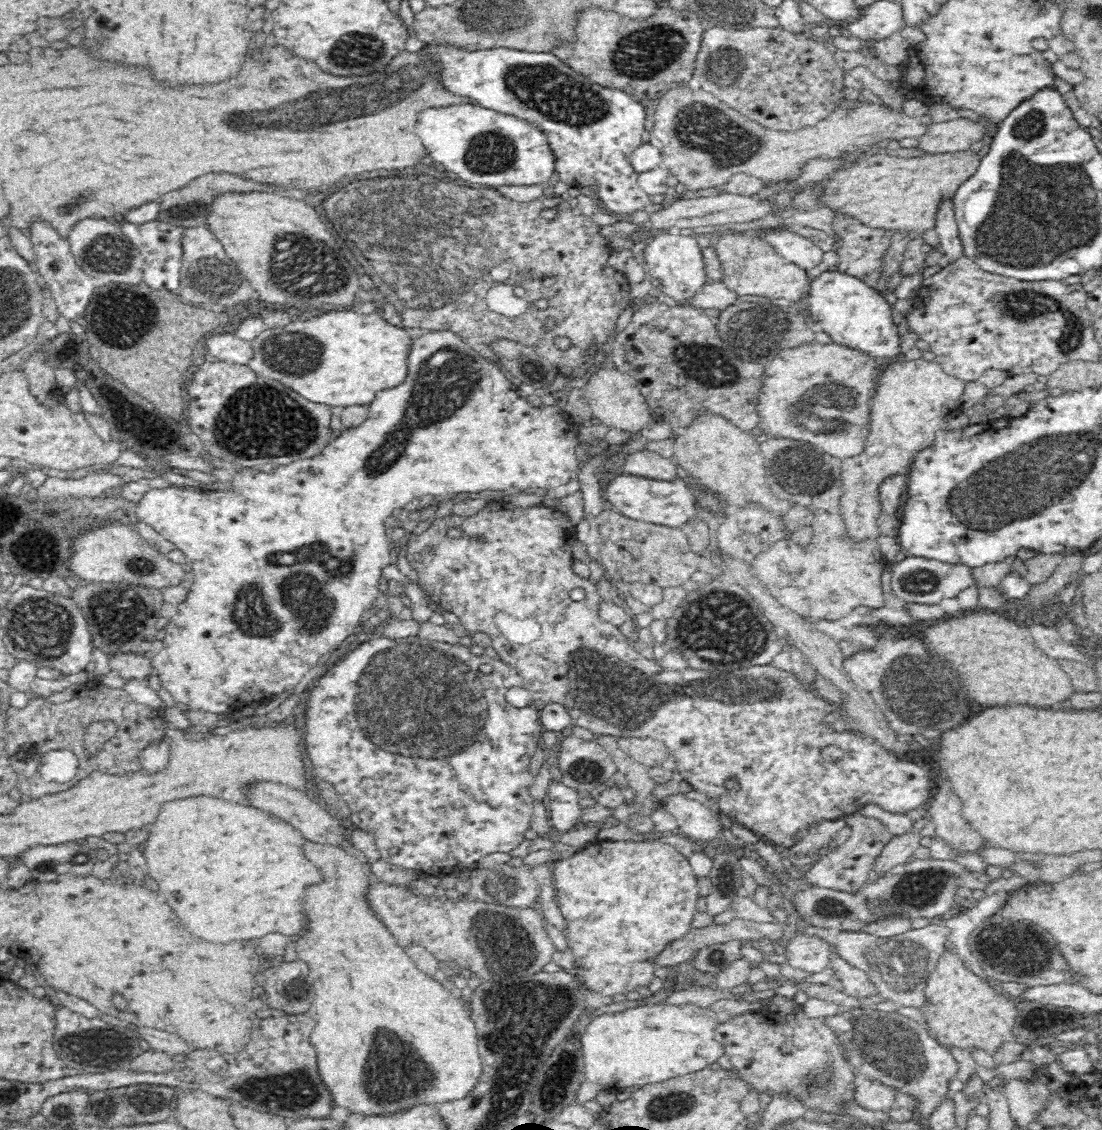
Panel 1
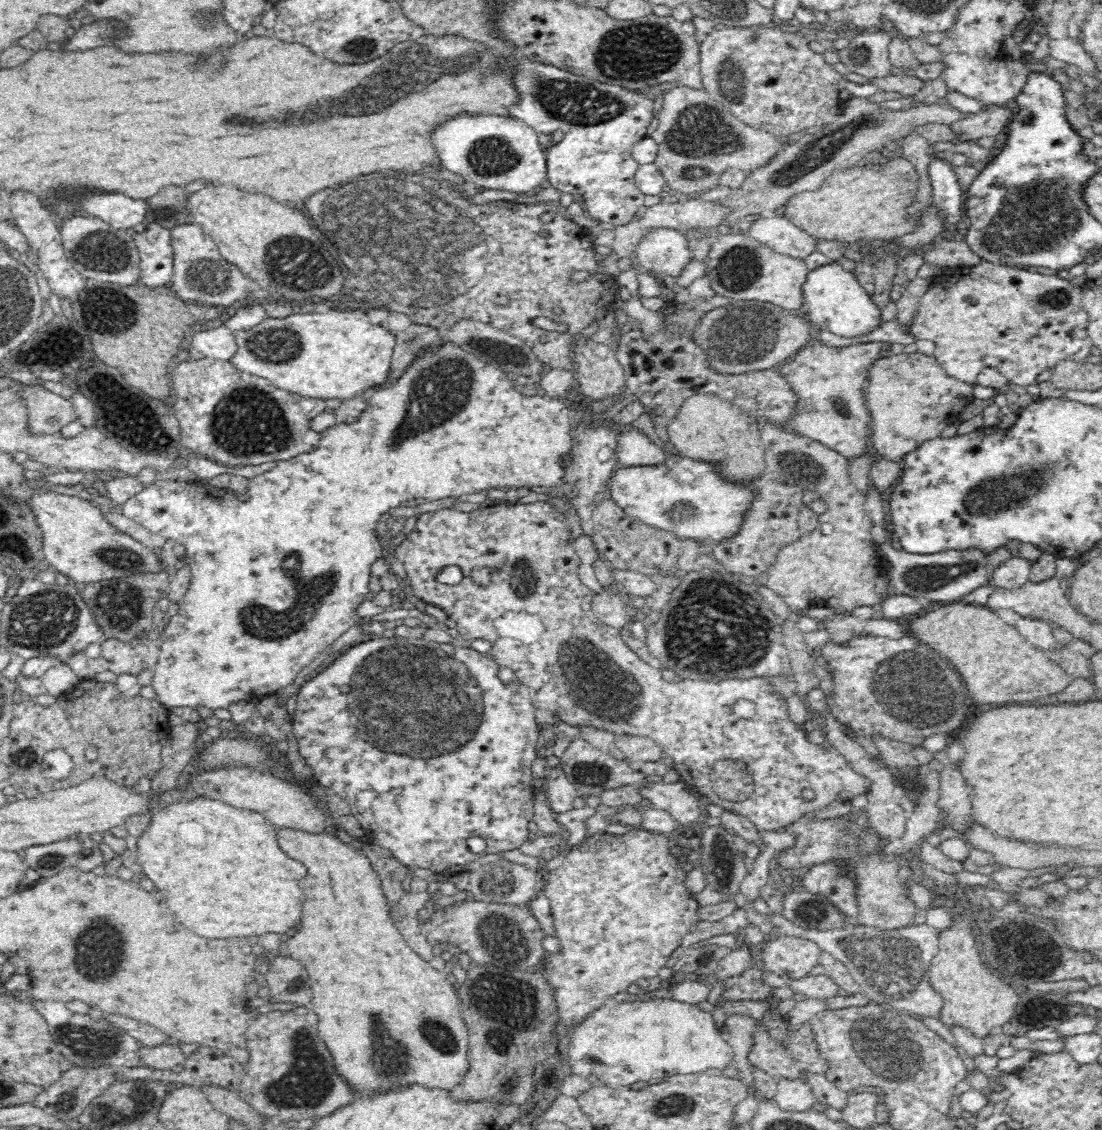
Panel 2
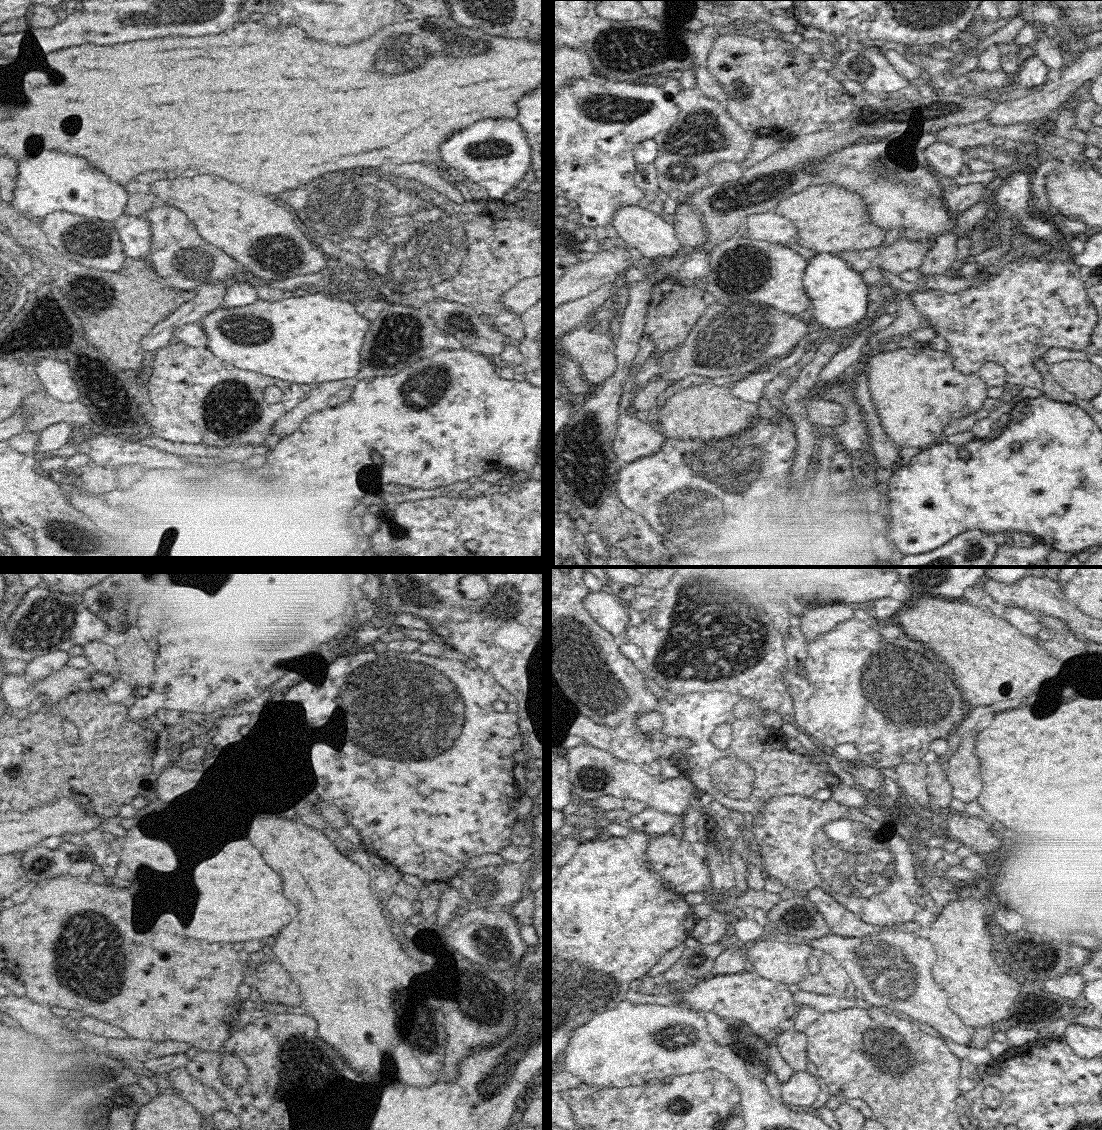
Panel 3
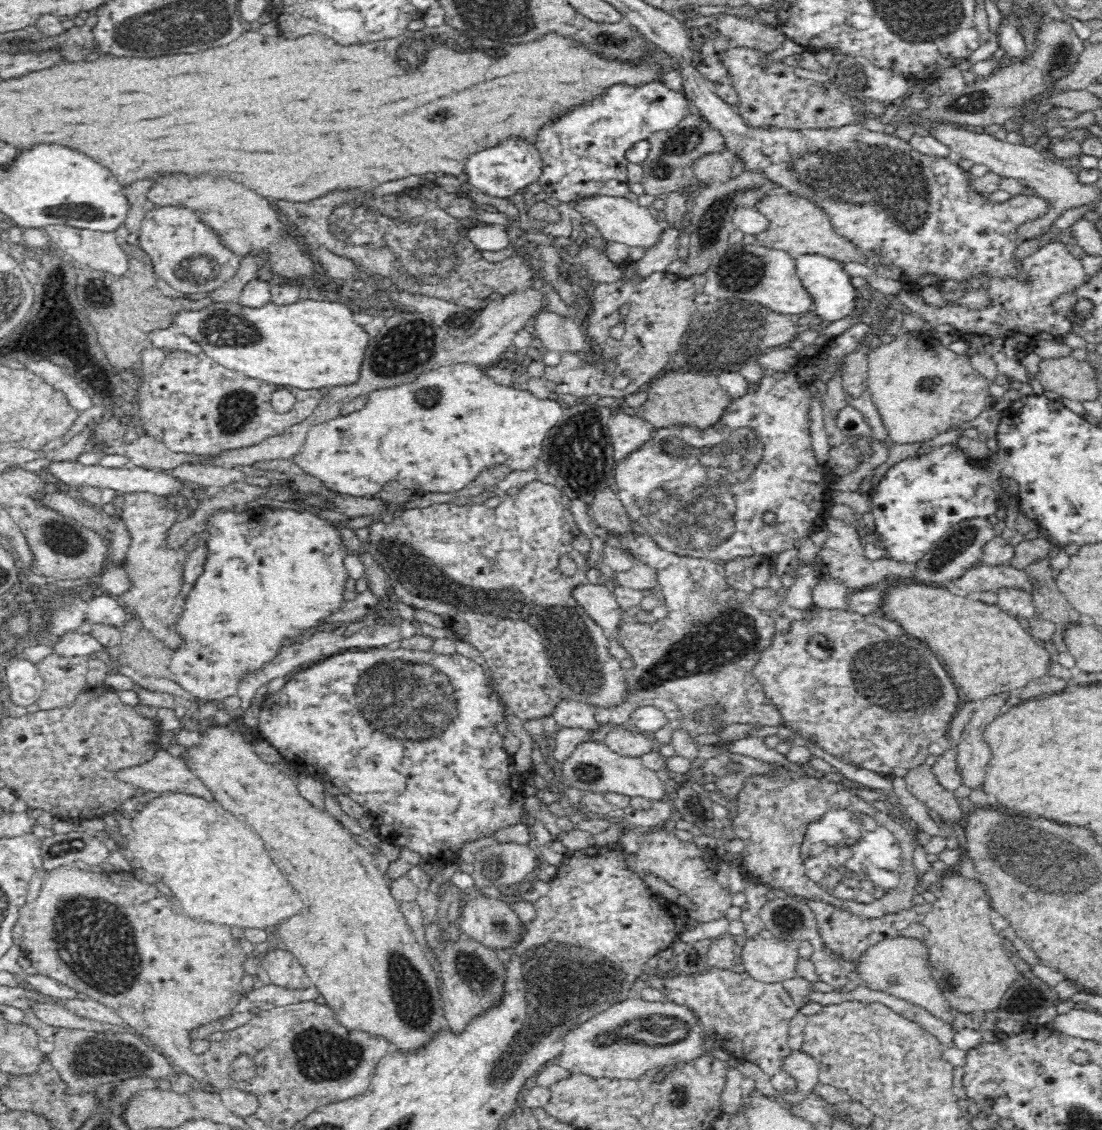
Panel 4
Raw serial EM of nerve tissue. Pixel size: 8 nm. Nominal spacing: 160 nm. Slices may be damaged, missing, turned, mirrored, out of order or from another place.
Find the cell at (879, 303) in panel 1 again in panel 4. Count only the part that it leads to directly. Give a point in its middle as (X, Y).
(833, 296)

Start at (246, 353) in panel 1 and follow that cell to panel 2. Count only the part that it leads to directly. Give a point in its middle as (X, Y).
(220, 344)

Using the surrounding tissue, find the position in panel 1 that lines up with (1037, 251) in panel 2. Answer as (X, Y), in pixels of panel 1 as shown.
(1037, 251)

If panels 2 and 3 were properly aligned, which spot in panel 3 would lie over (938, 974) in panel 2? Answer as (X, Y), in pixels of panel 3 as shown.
(938, 977)

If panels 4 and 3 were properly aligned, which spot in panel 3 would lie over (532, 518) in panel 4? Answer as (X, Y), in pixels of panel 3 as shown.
(522, 508)

